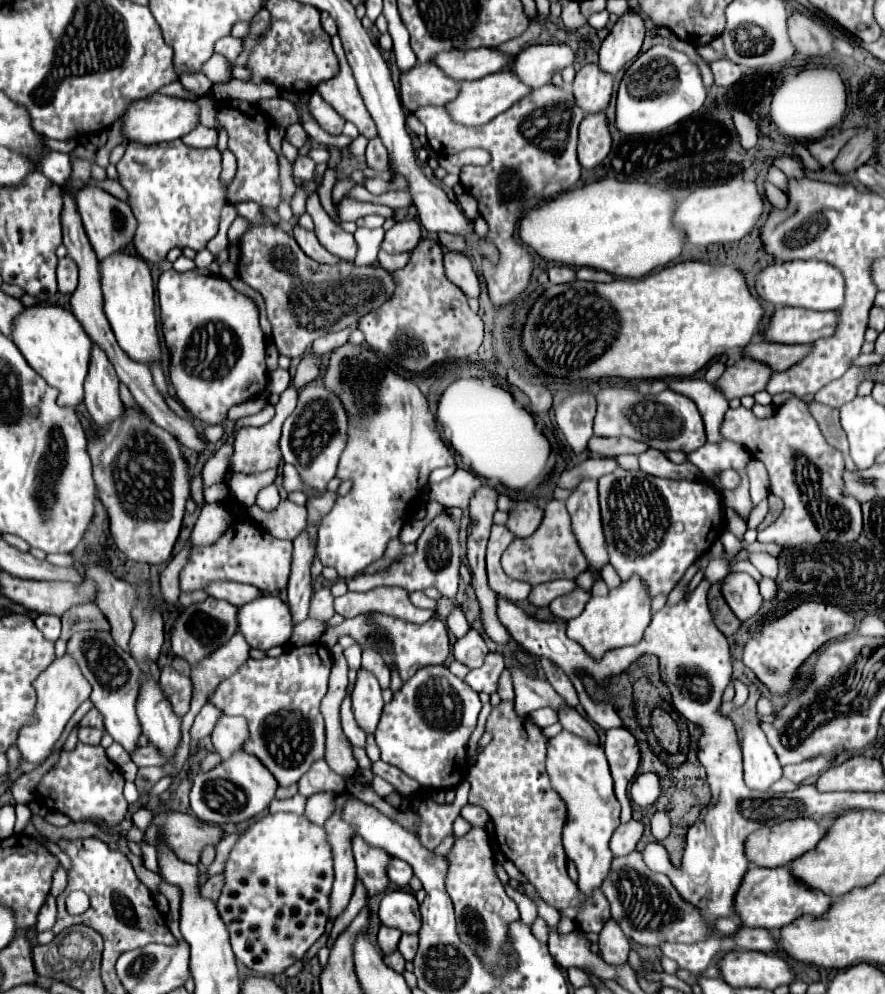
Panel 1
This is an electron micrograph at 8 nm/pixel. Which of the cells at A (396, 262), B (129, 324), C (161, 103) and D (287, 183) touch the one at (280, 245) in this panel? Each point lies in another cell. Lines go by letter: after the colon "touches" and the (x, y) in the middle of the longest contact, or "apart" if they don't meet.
A: touches (384, 267)
B: apart
C: apart
D: apart

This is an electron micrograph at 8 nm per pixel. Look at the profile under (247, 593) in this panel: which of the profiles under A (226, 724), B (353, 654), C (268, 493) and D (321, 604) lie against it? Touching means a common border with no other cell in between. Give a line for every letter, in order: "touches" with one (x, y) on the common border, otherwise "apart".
A: apart
B: apart
C: apart
D: apart

